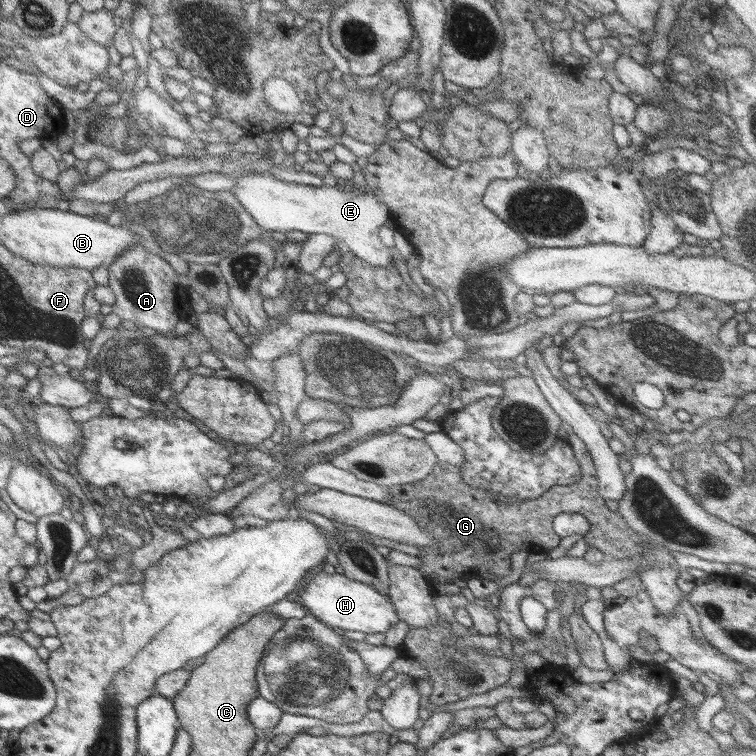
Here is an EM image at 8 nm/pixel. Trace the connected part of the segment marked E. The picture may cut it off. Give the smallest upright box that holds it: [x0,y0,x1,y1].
[230,174,393,269]

